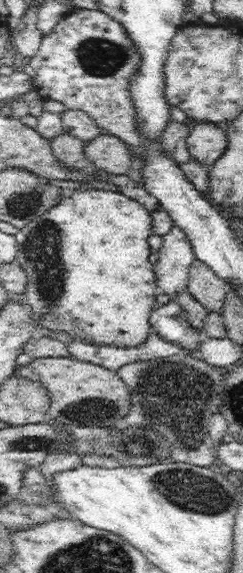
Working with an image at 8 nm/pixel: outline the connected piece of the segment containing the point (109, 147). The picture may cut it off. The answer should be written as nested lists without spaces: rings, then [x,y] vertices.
[[[99,135],[86,143],[83,153],[95,163],[99,172],[127,175],[134,168],[134,152],[125,141],[115,135]]]

